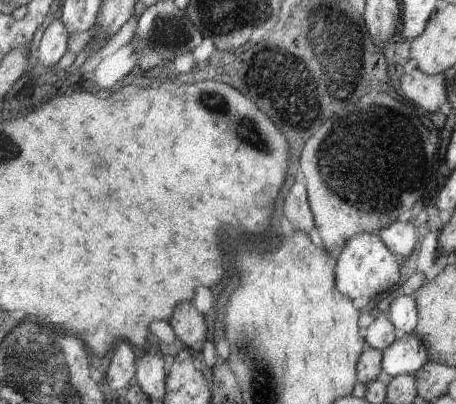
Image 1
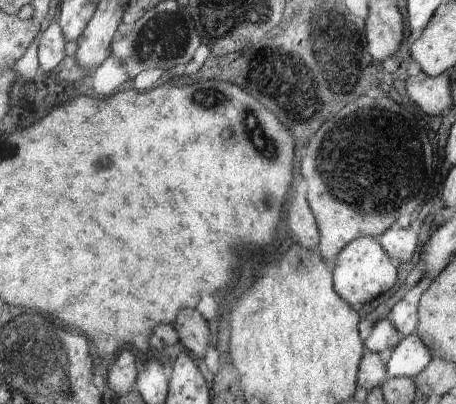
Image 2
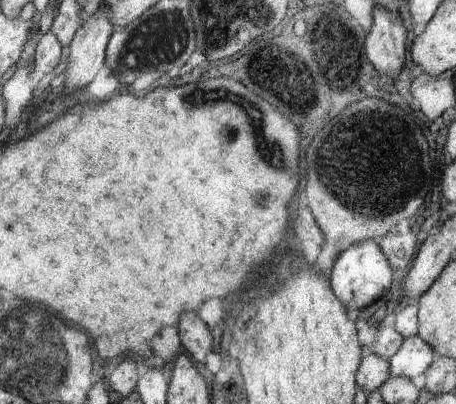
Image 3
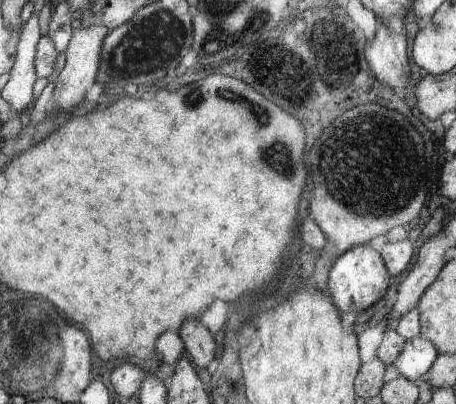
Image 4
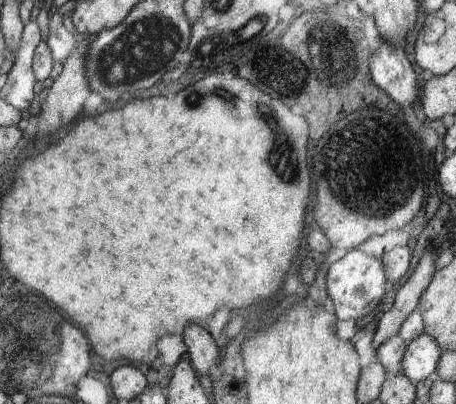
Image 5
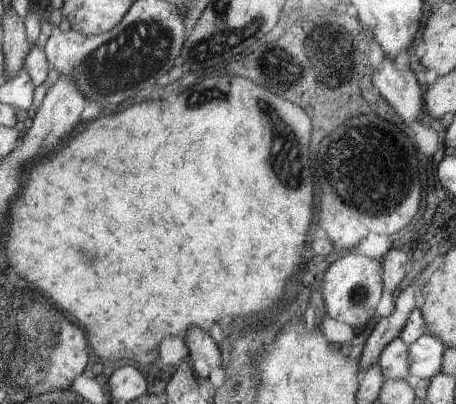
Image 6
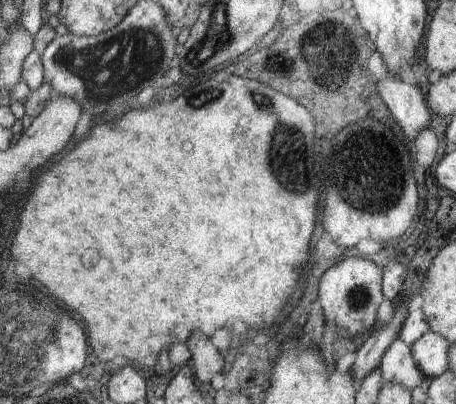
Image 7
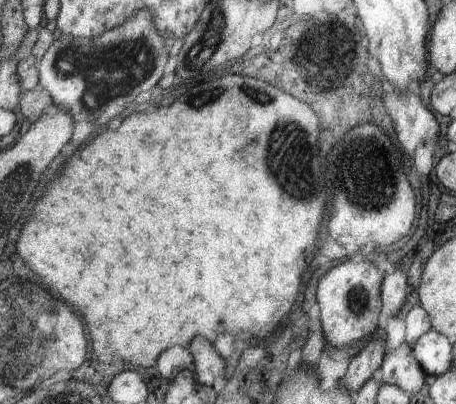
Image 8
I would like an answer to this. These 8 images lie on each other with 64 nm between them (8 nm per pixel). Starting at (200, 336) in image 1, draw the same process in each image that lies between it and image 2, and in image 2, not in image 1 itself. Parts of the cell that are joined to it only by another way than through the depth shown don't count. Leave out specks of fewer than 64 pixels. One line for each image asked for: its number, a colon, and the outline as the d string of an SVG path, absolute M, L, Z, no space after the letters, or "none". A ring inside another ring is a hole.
2: M185 308L181 310L177 322L175 322L177 332L181 334L181 344L187 346L187 350L195 352L199 358L205 356L209 344L209 328L207 320L201 316L201 312Z

